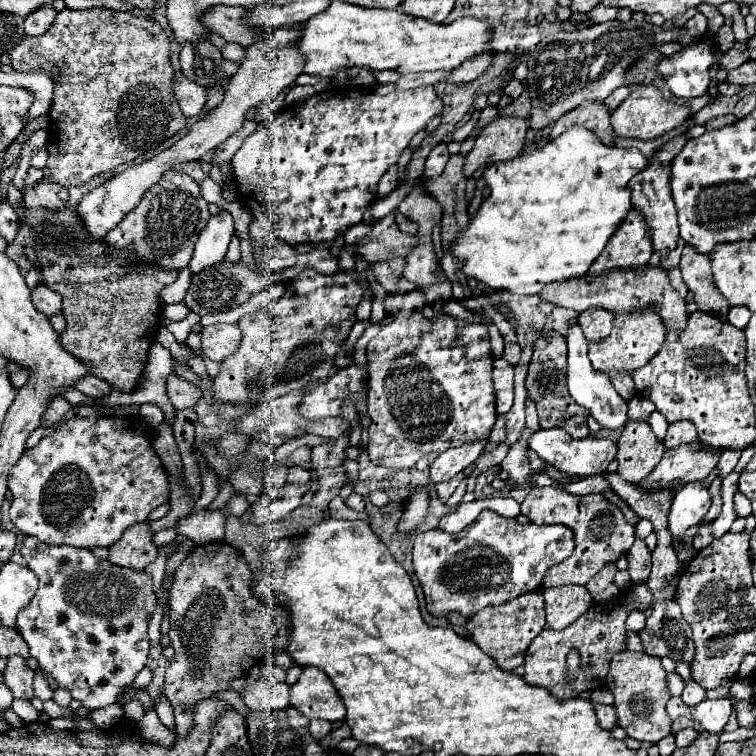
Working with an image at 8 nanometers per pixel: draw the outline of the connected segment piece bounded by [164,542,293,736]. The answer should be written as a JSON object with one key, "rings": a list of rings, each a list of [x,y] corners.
{"rings":[[[227,542],[195,546],[175,572],[175,582],[171,586],[171,598],[169,598],[169,614],[171,614],[169,638],[171,646],[175,648],[175,656],[166,670],[164,694],[175,710],[179,736],[189,734],[189,728],[193,728],[193,710],[197,702],[215,698],[217,692],[231,690],[229,682],[247,676],[251,666],[269,660],[275,652],[287,652],[287,644],[293,632],[287,610],[267,606],[257,598],[253,598],[249,590],[249,580],[251,570],[243,558],[243,552]]]}

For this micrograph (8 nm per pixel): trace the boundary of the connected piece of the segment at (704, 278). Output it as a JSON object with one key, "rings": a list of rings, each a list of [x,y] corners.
{"rings":[[[685,246],[679,268],[681,268],[683,280],[689,288],[689,292],[693,292],[693,296],[695,296],[699,310],[713,314],[713,316],[721,318],[723,322],[727,322],[725,316],[731,306],[725,300],[725,296],[721,296],[721,292],[717,292],[717,286],[713,284],[713,270],[711,270],[709,256],[697,254],[693,250],[693,246]]]}

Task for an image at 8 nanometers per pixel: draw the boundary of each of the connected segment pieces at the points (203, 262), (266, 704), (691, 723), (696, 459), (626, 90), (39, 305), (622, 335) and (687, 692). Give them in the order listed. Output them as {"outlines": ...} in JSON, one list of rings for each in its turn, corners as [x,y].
{"outlines":[[[[223,210],[217,216],[211,216],[195,244],[195,252],[189,262],[191,274],[199,274],[201,270],[207,270],[223,262],[233,236],[235,236],[233,216],[227,210]]],[[[249,680],[241,698],[251,710],[285,710],[289,708],[289,684],[277,682],[273,686],[269,680]]],[[[679,717],[675,721],[673,721],[671,733],[676,734],[677,732],[679,732],[685,728],[688,728],[688,727],[693,728],[693,729],[697,730],[698,732],[704,731],[704,728],[698,721],[696,721],[692,718]]],[[[701,442],[681,444],[665,452],[663,460],[655,466],[651,476],[643,482],[645,490],[673,488],[695,480],[705,480],[717,466],[721,452],[705,448]]],[[[619,86],[619,88],[617,88],[615,92],[611,92],[603,102],[607,104],[607,110],[613,112],[629,94],[631,94],[631,88],[629,88],[629,86]]],[[[39,284],[33,290],[33,306],[51,318],[55,314],[61,314],[61,296],[47,288],[45,284]]],[[[655,308],[637,310],[637,312],[629,312],[629,314],[617,314],[613,318],[611,334],[601,342],[589,344],[589,360],[595,370],[607,374],[609,378],[615,374],[629,376],[637,368],[643,368],[659,352],[663,340],[665,340],[665,326],[663,326],[661,318],[657,318]]],[[[687,682],[681,698],[685,700],[685,704],[689,704],[689,706],[697,706],[697,704],[701,704],[701,700],[707,698],[707,690],[701,688],[697,682]]]]}

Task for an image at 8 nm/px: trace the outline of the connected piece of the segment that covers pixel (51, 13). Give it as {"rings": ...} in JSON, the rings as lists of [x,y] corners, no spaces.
{"rings":[[[41,6],[39,10],[35,10],[33,14],[29,14],[25,18],[25,34],[29,36],[41,36],[45,34],[45,30],[49,30],[49,26],[53,24],[57,12],[53,6]]]}

